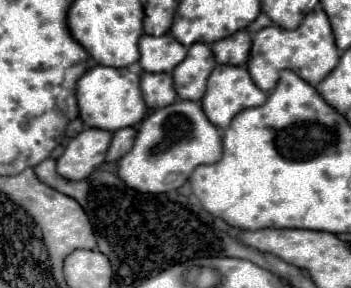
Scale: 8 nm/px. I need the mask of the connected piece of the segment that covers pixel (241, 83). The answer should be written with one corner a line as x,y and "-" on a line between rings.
217,65
207,81
207,91
201,99
201,109
215,127
227,127
231,119
247,109
259,107
267,99
249,77
245,67

